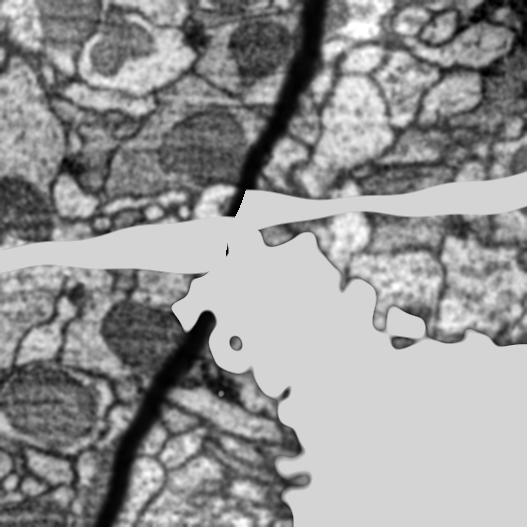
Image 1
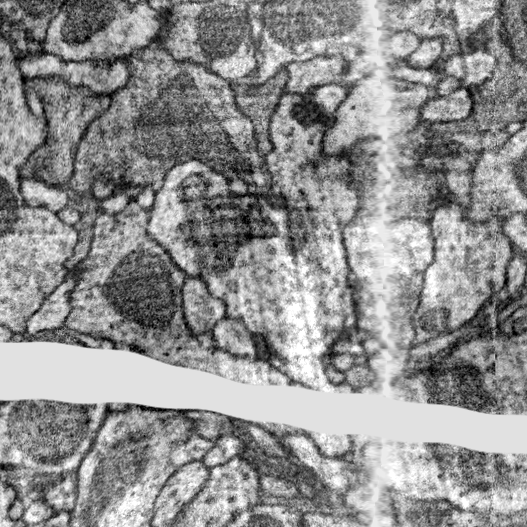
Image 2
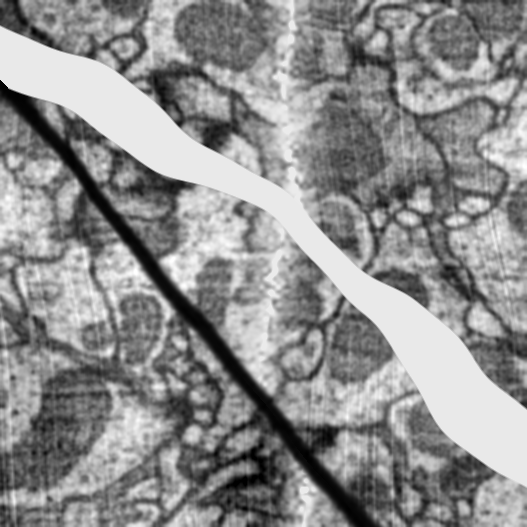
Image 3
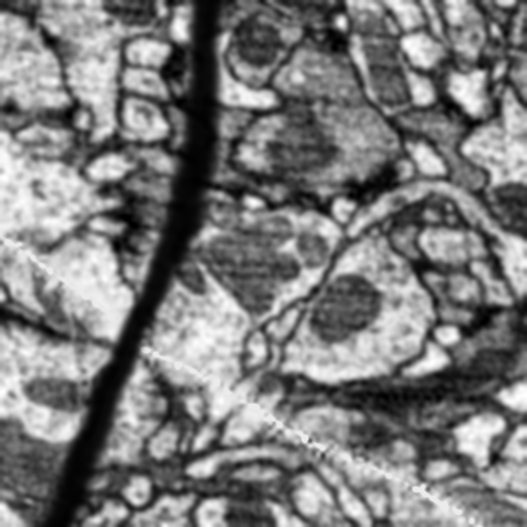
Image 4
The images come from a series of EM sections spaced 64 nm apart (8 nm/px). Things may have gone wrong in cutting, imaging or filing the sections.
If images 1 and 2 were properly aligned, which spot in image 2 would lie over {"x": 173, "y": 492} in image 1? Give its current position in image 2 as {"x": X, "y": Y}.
{"x": 218, "y": 491}

